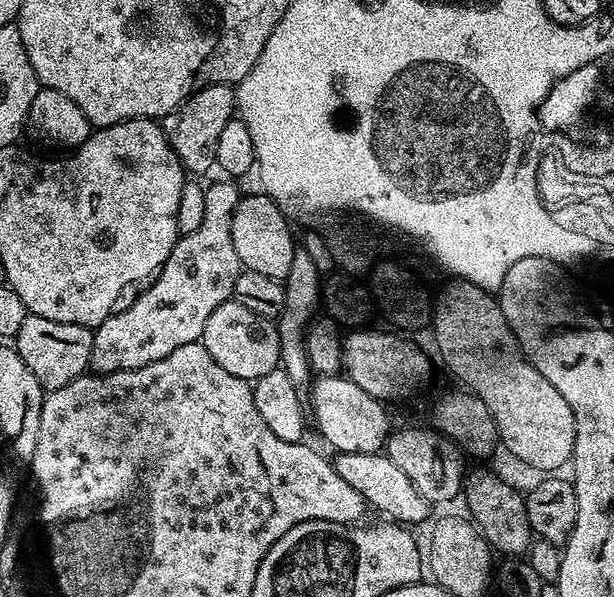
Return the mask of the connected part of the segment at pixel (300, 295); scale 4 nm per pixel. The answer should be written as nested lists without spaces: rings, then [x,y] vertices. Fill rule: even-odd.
[[[295,249],[291,269],[285,278],[285,305],[277,317],[278,337],[281,346],[281,367],[298,392],[307,393],[313,385],[314,371],[306,350],[306,330],[315,317],[316,306],[322,296],[322,274],[316,270],[312,258],[304,249]]]

